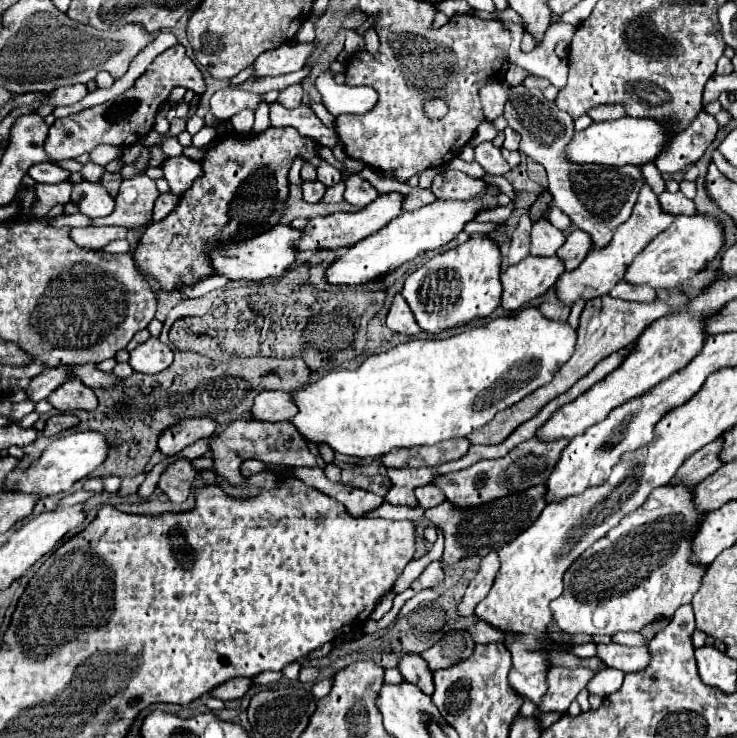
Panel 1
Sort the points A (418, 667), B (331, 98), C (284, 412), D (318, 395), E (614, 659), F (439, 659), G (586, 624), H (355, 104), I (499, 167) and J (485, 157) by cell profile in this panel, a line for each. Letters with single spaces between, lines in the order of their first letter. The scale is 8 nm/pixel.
A
B H
C
D
E
F
G
I J

